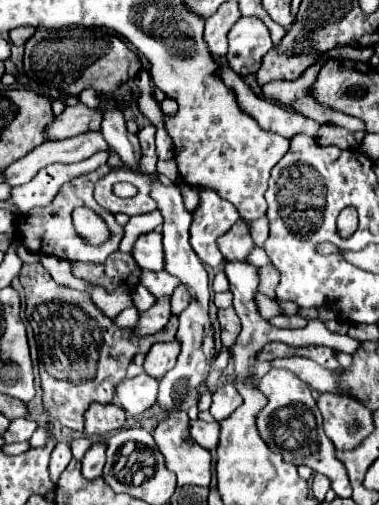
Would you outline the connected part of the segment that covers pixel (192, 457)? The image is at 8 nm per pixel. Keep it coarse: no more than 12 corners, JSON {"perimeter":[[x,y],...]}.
{"perimeter":[[172,412],[154,432],[178,486],[208,488],[212,456]]}

